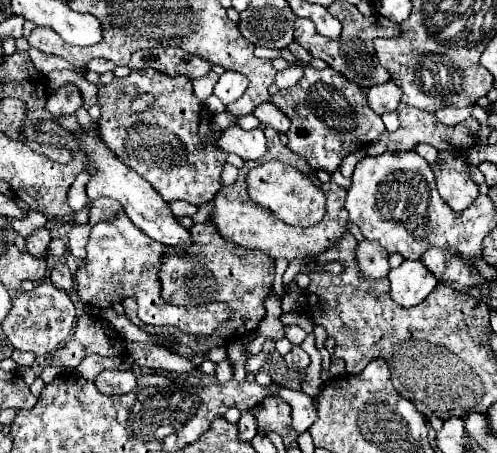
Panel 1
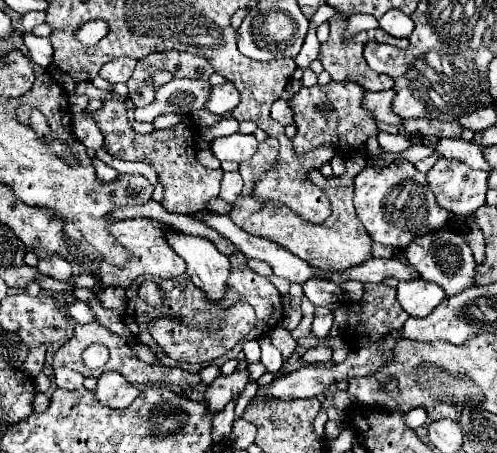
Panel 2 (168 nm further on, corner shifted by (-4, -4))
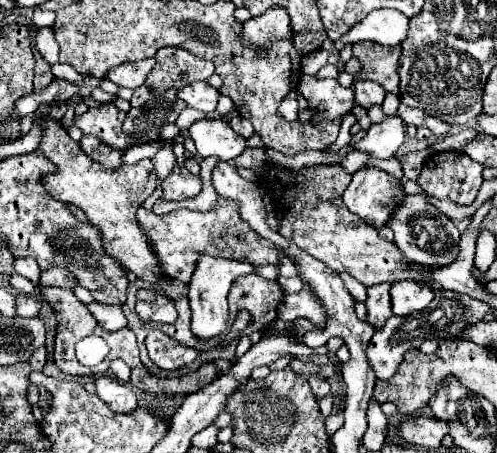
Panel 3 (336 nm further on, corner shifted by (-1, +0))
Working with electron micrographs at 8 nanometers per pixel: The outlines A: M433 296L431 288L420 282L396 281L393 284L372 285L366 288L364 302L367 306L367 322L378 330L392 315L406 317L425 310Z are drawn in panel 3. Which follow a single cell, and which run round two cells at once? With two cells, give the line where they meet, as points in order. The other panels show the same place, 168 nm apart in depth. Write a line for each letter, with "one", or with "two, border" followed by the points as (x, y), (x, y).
A: two, border (391, 284), (388, 293), (392, 314)

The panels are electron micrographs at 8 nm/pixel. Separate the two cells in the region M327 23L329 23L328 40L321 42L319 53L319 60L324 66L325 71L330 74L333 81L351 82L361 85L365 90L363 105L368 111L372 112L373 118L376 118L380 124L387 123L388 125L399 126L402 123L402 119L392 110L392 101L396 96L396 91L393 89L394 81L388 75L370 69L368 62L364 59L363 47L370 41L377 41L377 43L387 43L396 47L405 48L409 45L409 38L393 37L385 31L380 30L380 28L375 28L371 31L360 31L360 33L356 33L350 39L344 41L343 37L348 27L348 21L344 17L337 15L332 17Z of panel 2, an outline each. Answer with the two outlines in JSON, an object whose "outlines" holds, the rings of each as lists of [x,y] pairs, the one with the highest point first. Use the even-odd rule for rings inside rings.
{"outlines":[[[[340,15],[332,17],[329,21],[329,36],[326,42],[320,44],[320,57],[323,68],[330,74],[331,79],[337,82],[351,82],[361,85],[365,91],[377,92],[387,89],[393,89],[394,81],[388,75],[373,71],[368,66],[368,62],[364,59],[363,47],[370,41],[377,41],[377,43],[387,43],[396,47],[405,48],[409,45],[409,38],[397,38],[388,35],[380,28],[372,29],[371,31],[360,31],[350,39],[344,41],[344,32],[348,27],[348,21]]],[[[394,89],[384,91],[370,92],[365,91],[363,105],[372,112],[373,118],[381,124],[400,125],[402,119],[392,110],[392,101],[396,96]]]]}

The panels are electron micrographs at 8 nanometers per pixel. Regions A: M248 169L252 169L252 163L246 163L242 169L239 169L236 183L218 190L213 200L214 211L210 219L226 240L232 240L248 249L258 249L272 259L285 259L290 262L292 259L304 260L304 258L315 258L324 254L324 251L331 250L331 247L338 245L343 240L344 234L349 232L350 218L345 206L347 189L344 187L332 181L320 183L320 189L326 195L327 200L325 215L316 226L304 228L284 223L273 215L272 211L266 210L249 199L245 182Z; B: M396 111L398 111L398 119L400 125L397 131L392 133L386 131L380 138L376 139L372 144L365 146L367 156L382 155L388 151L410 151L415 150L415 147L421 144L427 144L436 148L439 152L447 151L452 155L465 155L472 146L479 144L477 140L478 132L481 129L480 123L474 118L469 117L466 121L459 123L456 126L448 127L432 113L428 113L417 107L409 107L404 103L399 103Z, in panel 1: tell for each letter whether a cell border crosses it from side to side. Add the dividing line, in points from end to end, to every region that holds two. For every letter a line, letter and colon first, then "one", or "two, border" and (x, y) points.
A: one
B: one

